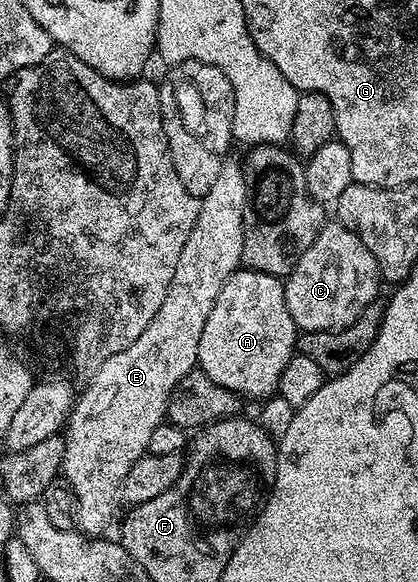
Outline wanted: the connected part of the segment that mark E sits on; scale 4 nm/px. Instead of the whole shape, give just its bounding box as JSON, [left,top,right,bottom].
[61,157,246,537]

